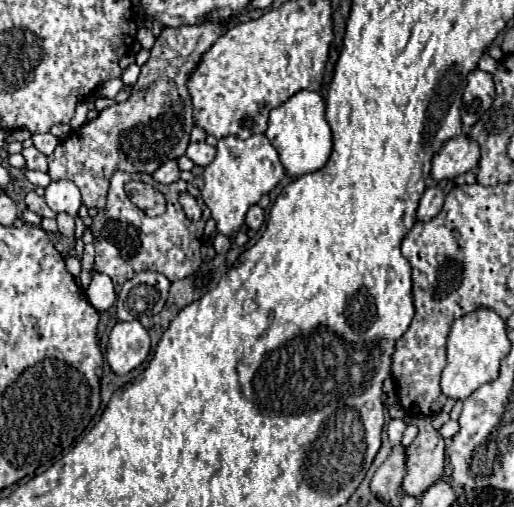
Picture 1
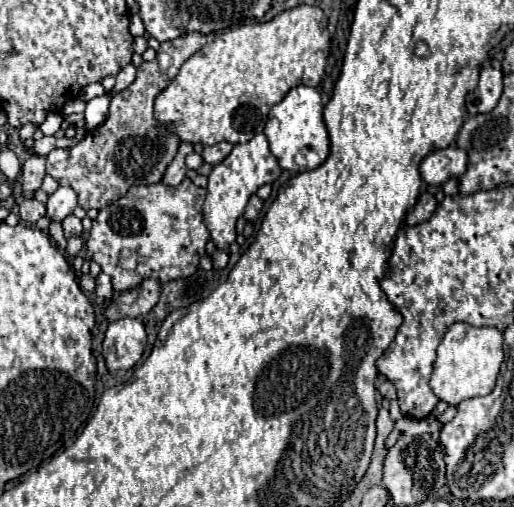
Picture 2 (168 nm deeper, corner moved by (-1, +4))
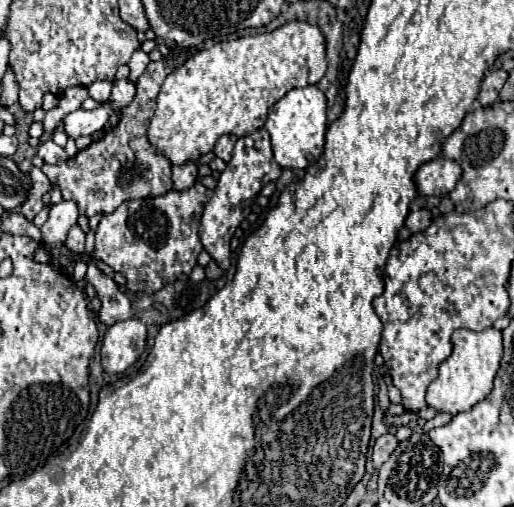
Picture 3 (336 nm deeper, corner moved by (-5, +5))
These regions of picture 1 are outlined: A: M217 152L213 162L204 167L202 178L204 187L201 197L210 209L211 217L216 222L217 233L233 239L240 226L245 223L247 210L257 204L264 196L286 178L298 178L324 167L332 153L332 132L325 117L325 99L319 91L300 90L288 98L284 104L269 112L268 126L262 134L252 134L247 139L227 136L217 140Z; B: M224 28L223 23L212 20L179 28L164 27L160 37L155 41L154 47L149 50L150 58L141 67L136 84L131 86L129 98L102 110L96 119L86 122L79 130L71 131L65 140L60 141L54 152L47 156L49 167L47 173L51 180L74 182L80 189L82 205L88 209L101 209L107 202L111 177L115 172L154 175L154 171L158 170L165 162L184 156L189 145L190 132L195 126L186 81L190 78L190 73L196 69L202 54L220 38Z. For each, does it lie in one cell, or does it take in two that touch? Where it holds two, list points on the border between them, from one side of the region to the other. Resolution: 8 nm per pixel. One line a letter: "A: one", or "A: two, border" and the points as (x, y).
A: two, border (263, 133), (277, 152), (279, 162), (288, 177)
B: one

